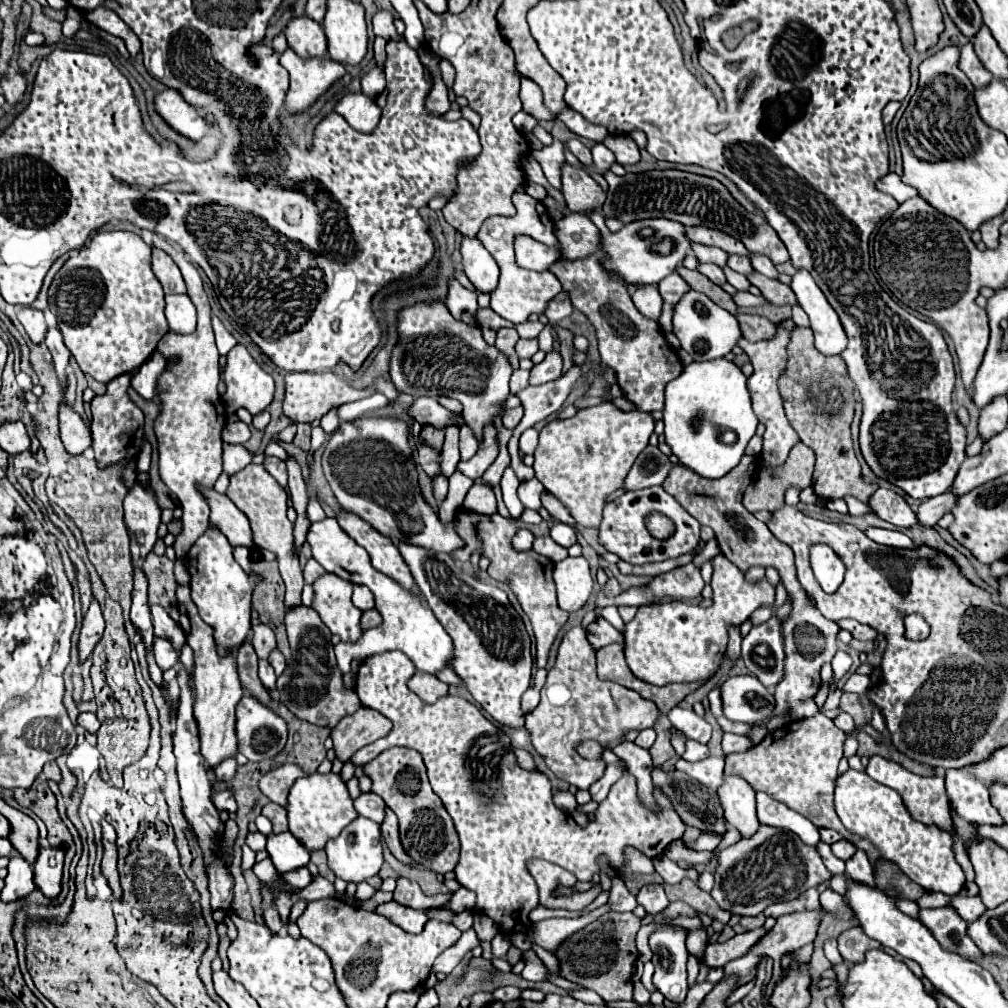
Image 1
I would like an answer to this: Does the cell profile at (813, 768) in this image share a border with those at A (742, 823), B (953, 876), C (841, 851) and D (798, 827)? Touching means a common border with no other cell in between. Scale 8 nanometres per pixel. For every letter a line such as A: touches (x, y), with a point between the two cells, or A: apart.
A: touches (743, 778)
B: touches (850, 830)
C: touches (850, 843)
D: touches (792, 808)

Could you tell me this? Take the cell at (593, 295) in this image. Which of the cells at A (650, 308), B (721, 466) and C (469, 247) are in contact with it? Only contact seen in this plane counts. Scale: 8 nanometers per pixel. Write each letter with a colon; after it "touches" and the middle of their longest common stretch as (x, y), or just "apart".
A: touches (639, 310)
B: touches (665, 387)
C: apart

